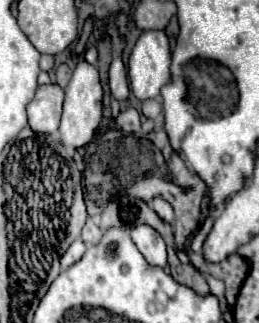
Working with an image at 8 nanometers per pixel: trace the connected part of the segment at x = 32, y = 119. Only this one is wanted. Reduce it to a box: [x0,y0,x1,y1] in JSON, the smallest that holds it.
[26,84,64,134]

